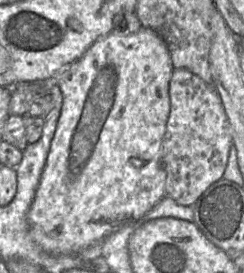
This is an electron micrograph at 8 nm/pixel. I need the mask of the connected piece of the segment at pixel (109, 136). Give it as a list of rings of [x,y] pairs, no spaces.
[[[142,26],[142,28],[137,33],[130,34],[130,35],[120,35],[112,31],[106,36],[99,38],[95,43],[91,45],[91,47],[86,51],[86,53],[79,60],[77,60],[76,62],[71,64],[69,67],[64,69],[56,77],[44,82],[30,82],[30,83],[46,83],[47,88],[50,88],[51,85],[56,84],[59,86],[63,95],[62,110],[61,110],[61,114],[57,123],[57,128],[53,136],[53,139],[51,141],[50,150],[47,156],[46,164],[42,172],[39,185],[36,190],[34,200],[28,212],[28,223],[29,223],[29,228],[30,228],[30,233],[32,235],[32,238],[45,252],[49,254],[77,255],[83,249],[93,244],[101,243],[102,240],[105,239],[108,235],[119,230],[127,223],[135,223],[137,220],[141,219],[148,211],[150,211],[163,197],[166,196],[166,190],[165,190],[166,172],[162,164],[162,140],[163,140],[163,136],[166,130],[166,123],[167,123],[167,120],[169,117],[169,111],[170,111],[169,82],[171,79],[173,69],[174,68],[171,62],[171,57],[169,54],[168,48],[166,44],[164,43],[164,41],[162,40],[162,38],[155,31],[150,30],[148,28],[144,28]]]

